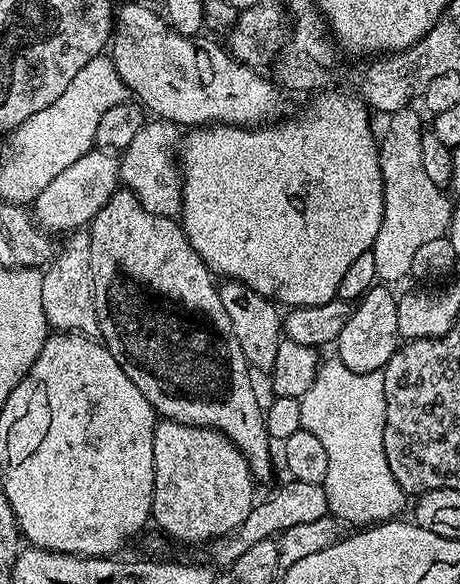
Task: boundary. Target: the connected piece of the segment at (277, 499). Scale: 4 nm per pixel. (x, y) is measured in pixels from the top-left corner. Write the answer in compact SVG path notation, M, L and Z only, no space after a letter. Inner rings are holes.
M292 478L286 479L286 484L281 484L273 493L269 500L254 503L251 514L243 518L243 522L237 527L236 532L231 532L227 536L219 536L208 545L209 556L214 560L214 565L224 564L230 566L248 547L254 546L257 542L263 542L278 534L286 532L291 526L303 526L307 522L316 522L318 518L329 515L329 503L325 493L324 484L315 482L299 482Z

